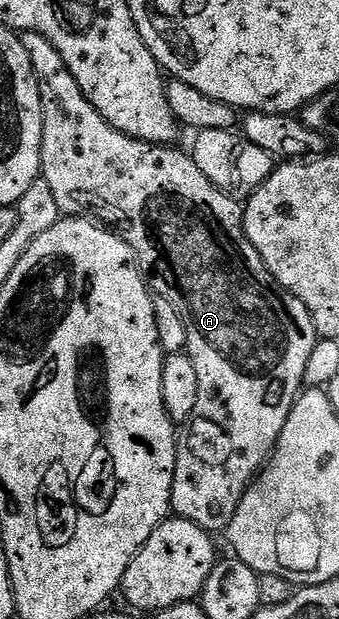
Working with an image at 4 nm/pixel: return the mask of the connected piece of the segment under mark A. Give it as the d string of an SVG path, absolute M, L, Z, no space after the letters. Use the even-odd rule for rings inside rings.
M34 33L20 34L21 42L23 43L23 51L27 51L27 59L31 59L31 67L35 71L35 79L39 83L39 95L43 103L43 143L41 144L41 177L47 183L47 187L51 187L51 195L55 195L55 203L59 203L62 214L71 217L85 217L88 215L90 218L96 219L101 223L108 223L110 226L115 227L116 232L124 241L129 244L131 251L137 257L137 263L141 267L141 272L145 274L146 282L154 294L163 299L167 299L167 303L172 303L175 311L179 311L179 315L183 315L183 327L187 327L187 347L185 352L188 353L191 363L195 363L195 376L199 379L199 399L195 399L195 411L193 416L187 422L187 428L184 430L183 436L180 438L177 447L177 462L175 463L175 479L173 480L173 490L171 491L171 509L174 514L183 519L187 519L191 523L195 523L206 533L210 535L218 535L217 533L224 534L229 528L231 519L235 519L235 511L239 507L239 503L243 499L243 495L247 491L247 487L255 480L258 473L265 467L266 461L269 456L273 454L273 448L277 446L279 435L283 431L283 423L287 423L287 415L291 415L291 407L297 401L297 394L302 392L305 385L305 372L307 371L307 363L311 359L311 355L315 351L318 343L317 332L315 331L315 323L313 317L307 311L307 307L295 295L291 295L284 289L284 287L271 275L271 271L263 263L263 259L259 255L259 251L255 251L255 247L251 247L251 239L247 239L245 234L245 214L242 206L233 197L228 197L223 191L219 191L219 187L215 187L215 183L211 183L211 179L207 179L207 175L203 175L203 171L199 171L199 167L193 162L192 156L188 152L180 153L177 147L166 147L163 145L152 145L146 141L139 139L131 139L127 135L123 135L123 131L115 131L115 127L111 127L111 123L107 123L103 119L103 115L99 115L99 111L95 111L95 107L87 99L87 95L83 95L83 91L79 87L79 83L75 83L75 75L71 75L71 71L67 67L67 63L63 63L63 59L59 55L59 51L55 51L55 47L51 47L51 43L47 43L47 39L43 39L43 35L35 35Z

